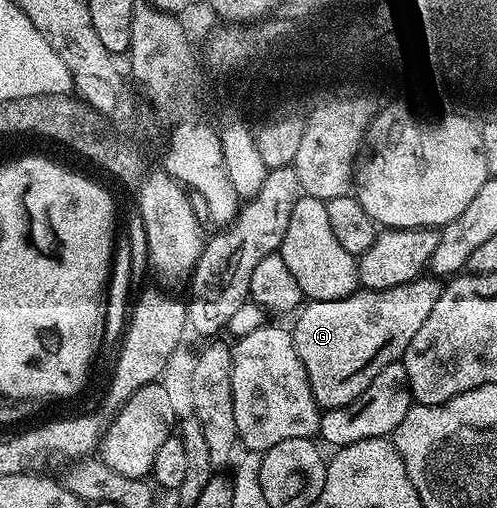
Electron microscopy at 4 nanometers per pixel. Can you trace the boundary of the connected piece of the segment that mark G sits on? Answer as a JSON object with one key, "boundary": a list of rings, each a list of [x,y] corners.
{"boundary":[[[423,275],[408,283],[400,283],[400,287],[387,289],[359,288],[352,295],[335,301],[310,301],[297,310],[293,318],[292,332],[294,346],[300,355],[300,363],[304,363],[304,371],[308,375],[308,383],[319,410],[325,411],[344,407],[352,403],[365,389],[384,371],[384,367],[393,361],[401,361],[408,343],[416,336],[416,331],[428,319],[432,307],[436,307],[436,299],[440,299],[443,291],[441,284],[433,281],[435,278]]]}

